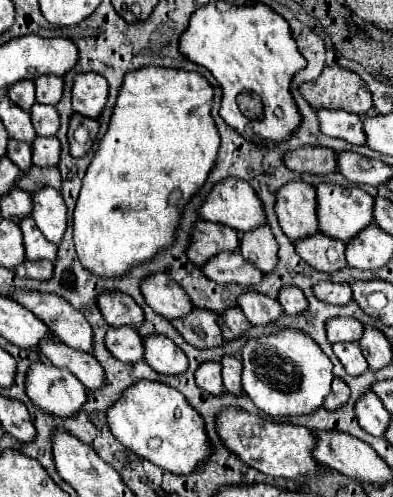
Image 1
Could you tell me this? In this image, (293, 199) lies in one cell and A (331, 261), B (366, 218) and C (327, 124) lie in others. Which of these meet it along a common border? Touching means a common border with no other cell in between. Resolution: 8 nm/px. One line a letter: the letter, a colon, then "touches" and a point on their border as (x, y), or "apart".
A: touches (307, 236)
B: touches (316, 208)
C: apart

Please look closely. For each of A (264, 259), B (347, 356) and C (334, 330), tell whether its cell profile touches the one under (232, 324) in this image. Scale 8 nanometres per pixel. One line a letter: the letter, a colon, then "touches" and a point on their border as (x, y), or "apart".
A: apart
B: apart
C: apart

